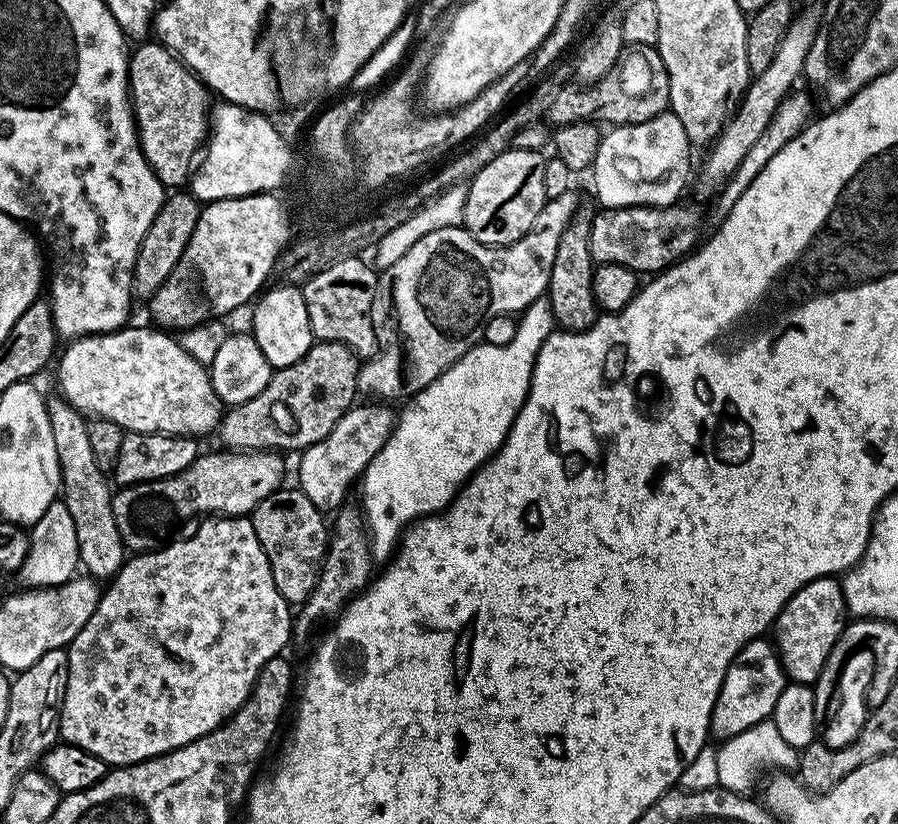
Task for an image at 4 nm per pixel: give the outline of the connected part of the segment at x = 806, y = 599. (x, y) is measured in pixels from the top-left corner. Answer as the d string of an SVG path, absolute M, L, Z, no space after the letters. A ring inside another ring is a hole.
M823 576L817 580L811 580L809 584L802 586L802 590L798 590L790 597L786 606L776 616L774 643L780 665L784 667L785 677L791 683L815 685L816 679L822 674L822 666L826 666L826 658L830 658L830 650L834 650L834 642L838 642L849 616L844 586L836 576Z

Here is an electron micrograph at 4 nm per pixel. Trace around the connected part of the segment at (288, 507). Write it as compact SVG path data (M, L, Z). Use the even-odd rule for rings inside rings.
M281 486L274 494L262 498L250 519L266 554L266 562L270 562L270 574L274 574L278 594L282 594L289 606L299 606L307 602L318 582L324 555L328 553L330 528L325 513L320 512L299 487L288 487Z

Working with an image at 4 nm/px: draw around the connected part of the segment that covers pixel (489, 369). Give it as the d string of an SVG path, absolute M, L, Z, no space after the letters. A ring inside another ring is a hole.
M541 298L525 308L519 317L514 338L506 346L479 343L456 364L451 364L430 386L415 393L412 401L399 413L396 428L386 446L364 469L364 504L362 511L372 541L372 559L387 562L392 559L404 534L413 520L443 512L452 503L460 489L478 469L504 444L514 418L526 402L536 355L546 338L554 331L552 310L547 299Z

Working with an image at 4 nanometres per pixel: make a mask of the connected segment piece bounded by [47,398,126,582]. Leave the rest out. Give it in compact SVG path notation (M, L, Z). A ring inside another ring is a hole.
M62 398L55 399L49 399L47 405L50 431L54 434L54 450L58 450L62 499L66 502L66 510L70 510L70 518L74 518L83 571L97 581L104 582L115 576L126 559L122 534L118 534L118 522L114 522L112 513L114 488L109 477L98 466L94 450L90 450L88 420L84 413L77 411Z

